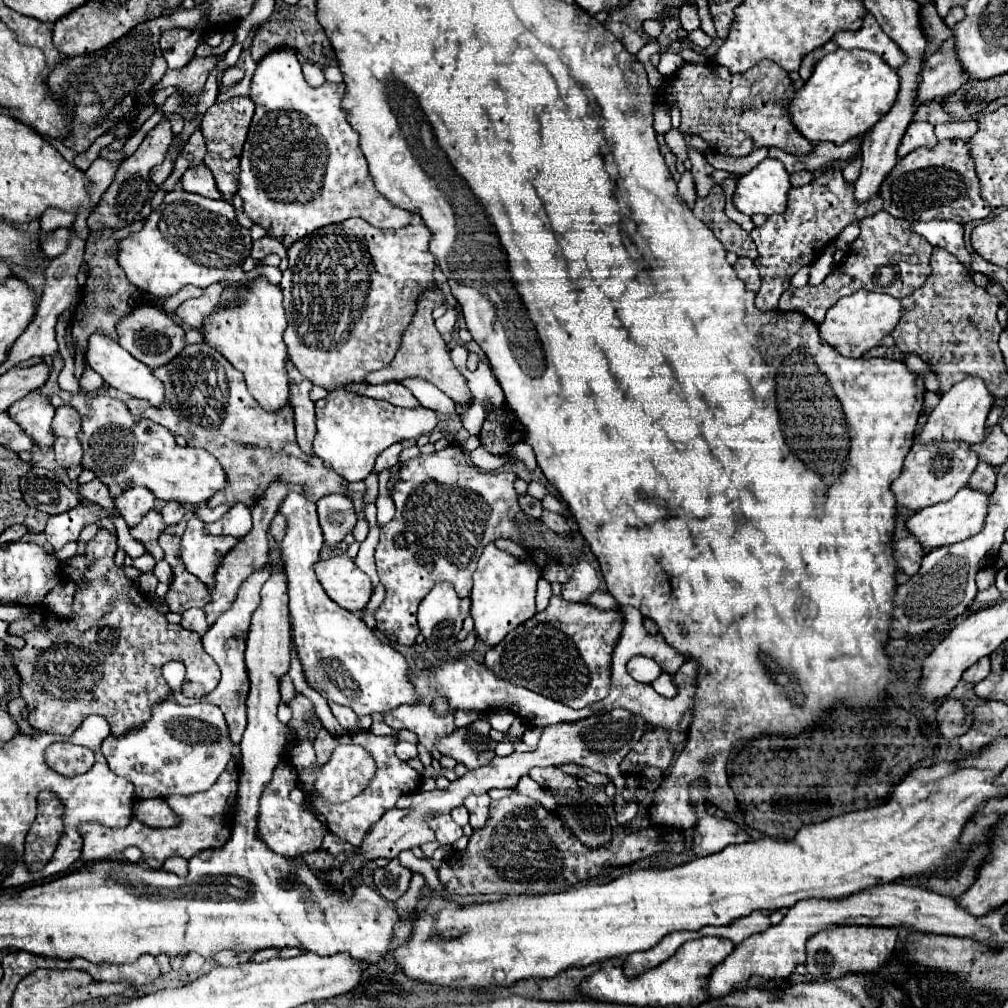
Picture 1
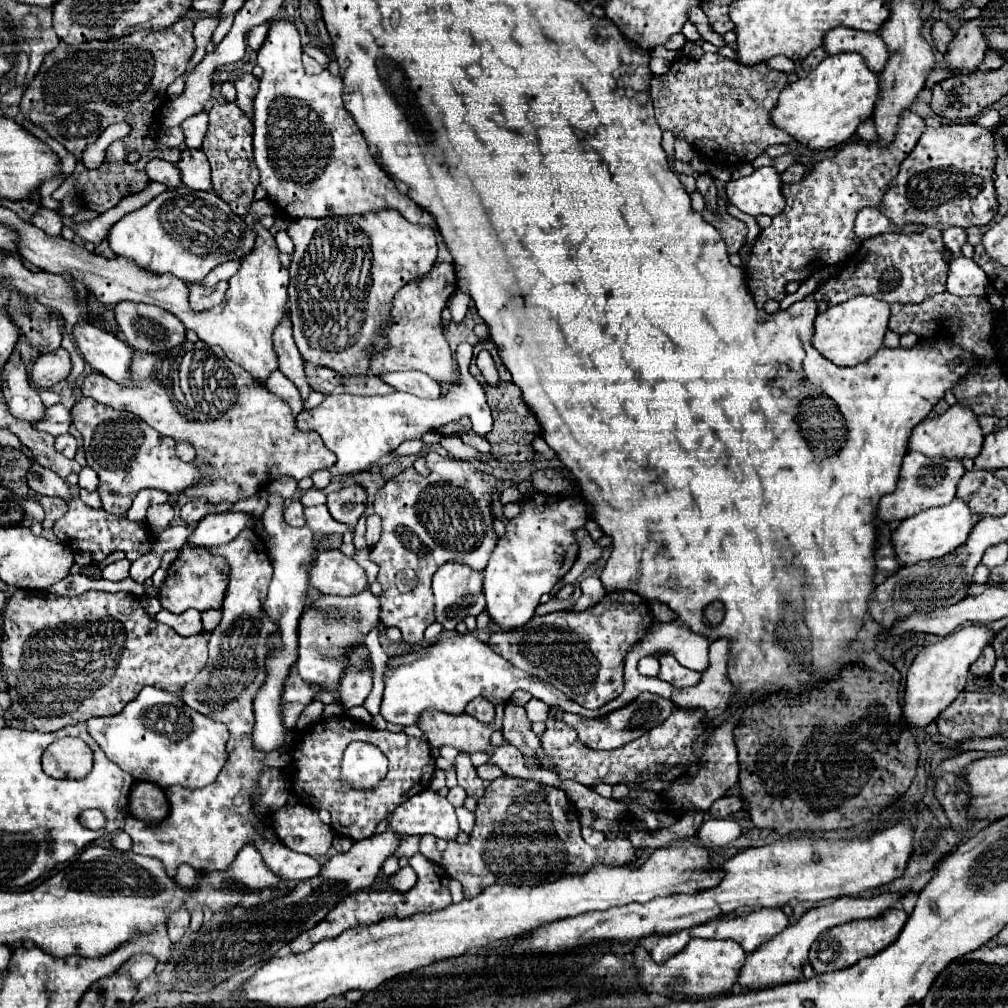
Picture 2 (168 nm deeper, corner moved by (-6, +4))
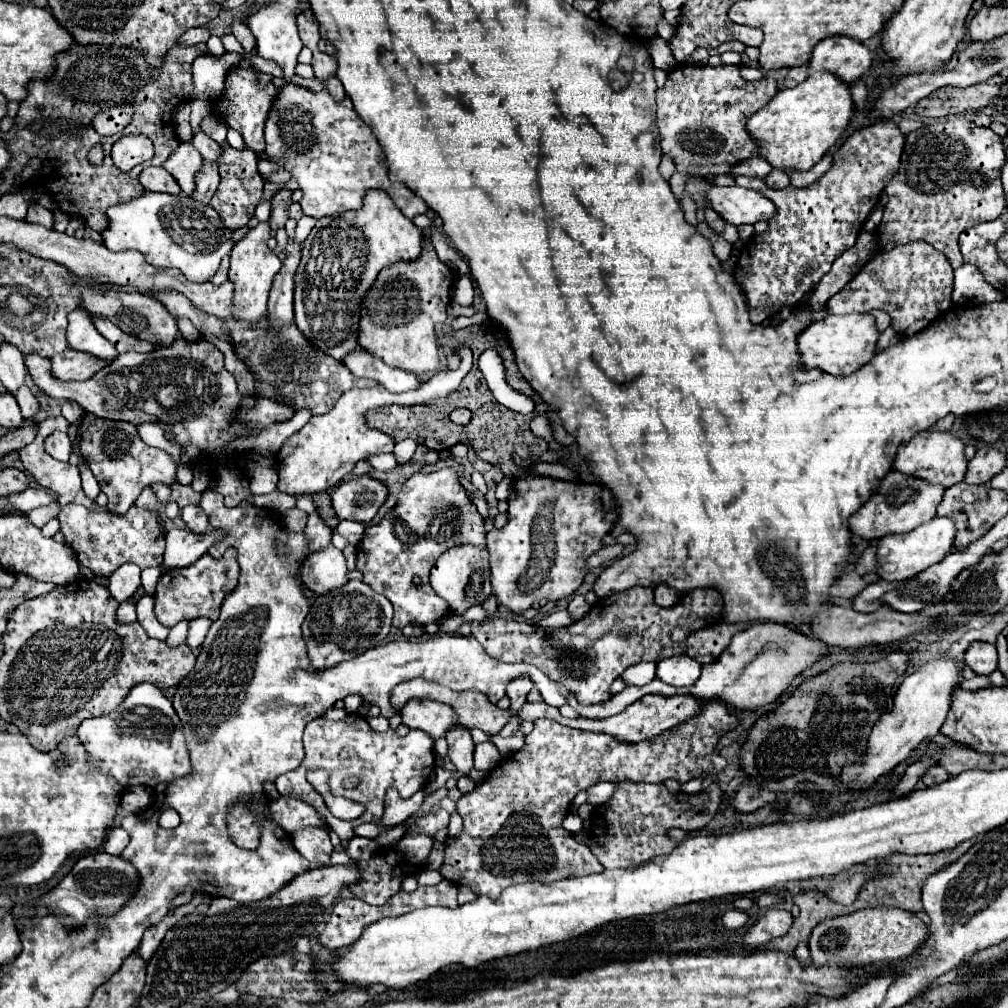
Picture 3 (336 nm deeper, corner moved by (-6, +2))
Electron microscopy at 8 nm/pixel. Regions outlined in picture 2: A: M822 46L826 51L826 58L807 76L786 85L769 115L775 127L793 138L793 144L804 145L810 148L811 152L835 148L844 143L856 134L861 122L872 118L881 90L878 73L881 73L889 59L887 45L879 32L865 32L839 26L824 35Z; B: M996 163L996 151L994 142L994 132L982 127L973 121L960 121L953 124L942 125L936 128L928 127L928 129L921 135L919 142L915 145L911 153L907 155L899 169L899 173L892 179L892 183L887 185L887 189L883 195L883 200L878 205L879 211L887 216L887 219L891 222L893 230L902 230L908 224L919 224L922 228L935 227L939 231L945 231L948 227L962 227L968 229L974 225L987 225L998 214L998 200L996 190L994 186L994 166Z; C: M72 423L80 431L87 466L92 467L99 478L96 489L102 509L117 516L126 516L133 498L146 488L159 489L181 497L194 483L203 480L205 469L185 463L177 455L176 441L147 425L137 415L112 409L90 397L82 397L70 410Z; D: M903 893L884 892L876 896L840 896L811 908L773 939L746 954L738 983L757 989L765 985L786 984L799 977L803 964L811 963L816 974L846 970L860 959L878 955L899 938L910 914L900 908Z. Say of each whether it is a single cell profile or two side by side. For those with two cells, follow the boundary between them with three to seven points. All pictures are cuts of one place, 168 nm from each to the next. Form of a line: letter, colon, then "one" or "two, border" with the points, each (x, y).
A: two, border (826, 56), (841, 52), (855, 52), (860, 54), (863, 57), (863, 62), (877, 74)
B: one
C: one
D: two, border (898, 906), (891, 906), (879, 917), (853, 919), (826, 928), (810, 945), (808, 960)

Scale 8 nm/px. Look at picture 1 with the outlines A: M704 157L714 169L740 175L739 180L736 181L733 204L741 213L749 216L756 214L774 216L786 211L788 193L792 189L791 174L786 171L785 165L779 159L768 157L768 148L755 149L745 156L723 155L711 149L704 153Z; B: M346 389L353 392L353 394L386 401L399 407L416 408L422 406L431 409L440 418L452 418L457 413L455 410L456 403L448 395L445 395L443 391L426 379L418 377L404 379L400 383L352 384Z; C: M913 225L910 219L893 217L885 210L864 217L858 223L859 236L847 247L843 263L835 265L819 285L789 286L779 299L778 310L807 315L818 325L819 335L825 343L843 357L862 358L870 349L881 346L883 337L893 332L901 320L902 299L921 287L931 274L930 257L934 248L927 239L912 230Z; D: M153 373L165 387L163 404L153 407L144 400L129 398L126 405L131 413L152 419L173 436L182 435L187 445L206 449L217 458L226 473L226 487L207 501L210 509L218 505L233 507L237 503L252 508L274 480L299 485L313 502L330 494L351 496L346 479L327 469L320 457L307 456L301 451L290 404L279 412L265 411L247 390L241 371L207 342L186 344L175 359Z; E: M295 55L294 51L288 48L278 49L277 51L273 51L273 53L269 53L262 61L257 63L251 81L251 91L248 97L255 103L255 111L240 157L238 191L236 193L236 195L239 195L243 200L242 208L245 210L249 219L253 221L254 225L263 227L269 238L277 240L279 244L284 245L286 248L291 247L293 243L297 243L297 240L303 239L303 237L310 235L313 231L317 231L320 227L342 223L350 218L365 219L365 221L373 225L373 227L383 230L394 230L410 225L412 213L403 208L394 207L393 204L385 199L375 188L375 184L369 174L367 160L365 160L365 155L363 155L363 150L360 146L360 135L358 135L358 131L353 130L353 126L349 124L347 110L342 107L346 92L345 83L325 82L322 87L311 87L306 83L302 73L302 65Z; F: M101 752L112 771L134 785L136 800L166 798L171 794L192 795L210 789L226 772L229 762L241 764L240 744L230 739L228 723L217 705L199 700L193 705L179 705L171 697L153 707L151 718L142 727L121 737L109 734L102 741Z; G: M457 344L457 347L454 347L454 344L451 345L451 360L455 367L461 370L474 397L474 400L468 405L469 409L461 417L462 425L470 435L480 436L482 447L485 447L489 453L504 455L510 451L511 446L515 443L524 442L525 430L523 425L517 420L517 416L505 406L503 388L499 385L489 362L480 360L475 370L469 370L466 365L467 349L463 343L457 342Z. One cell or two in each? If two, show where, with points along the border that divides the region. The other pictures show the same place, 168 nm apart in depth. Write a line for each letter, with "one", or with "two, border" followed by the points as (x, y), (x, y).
A: two, border (767, 157), (753, 167), (740, 176)
B: two, border (400, 383), (414, 396), (420, 405)
C: two, border (901, 300), (885, 292), (859, 289), (842, 296), (825, 313), (818, 326)
D: one
E: one
F: one
G: two, border (504, 405), (493, 409), (485, 417), (478, 432), (479, 435)

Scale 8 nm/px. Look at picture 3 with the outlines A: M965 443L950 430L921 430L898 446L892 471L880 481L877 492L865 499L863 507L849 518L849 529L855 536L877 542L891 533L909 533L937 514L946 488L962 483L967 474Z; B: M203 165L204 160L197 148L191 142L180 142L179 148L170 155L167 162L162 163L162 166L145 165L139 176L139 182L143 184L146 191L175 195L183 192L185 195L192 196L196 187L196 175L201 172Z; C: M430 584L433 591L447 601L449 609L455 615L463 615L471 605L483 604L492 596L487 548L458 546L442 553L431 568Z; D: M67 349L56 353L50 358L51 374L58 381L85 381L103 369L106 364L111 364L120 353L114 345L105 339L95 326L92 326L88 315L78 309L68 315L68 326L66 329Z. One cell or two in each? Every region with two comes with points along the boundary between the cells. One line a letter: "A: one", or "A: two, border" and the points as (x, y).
A: two, border (892, 470), (897, 469), (910, 473), (933, 483), (943, 484), (946, 487)
B: two, border (162, 165), (176, 180), (178, 187), (182, 191)
C: one
D: two, border (68, 346), (86, 352), (106, 363)

